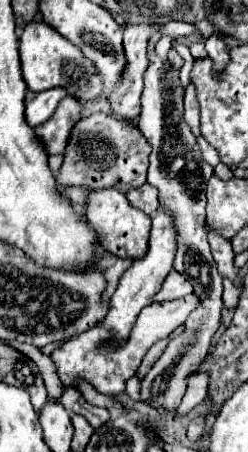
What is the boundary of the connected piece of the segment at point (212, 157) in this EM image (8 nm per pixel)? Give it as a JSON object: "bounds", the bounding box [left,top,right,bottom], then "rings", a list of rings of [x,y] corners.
{"bounds":[198,136,220,166],"rings":[[[200,136],[198,138],[198,146],[200,146],[200,150],[202,150],[202,158],[210,164],[210,166],[216,166],[218,162],[220,162],[220,158],[218,158],[218,152]]]}

